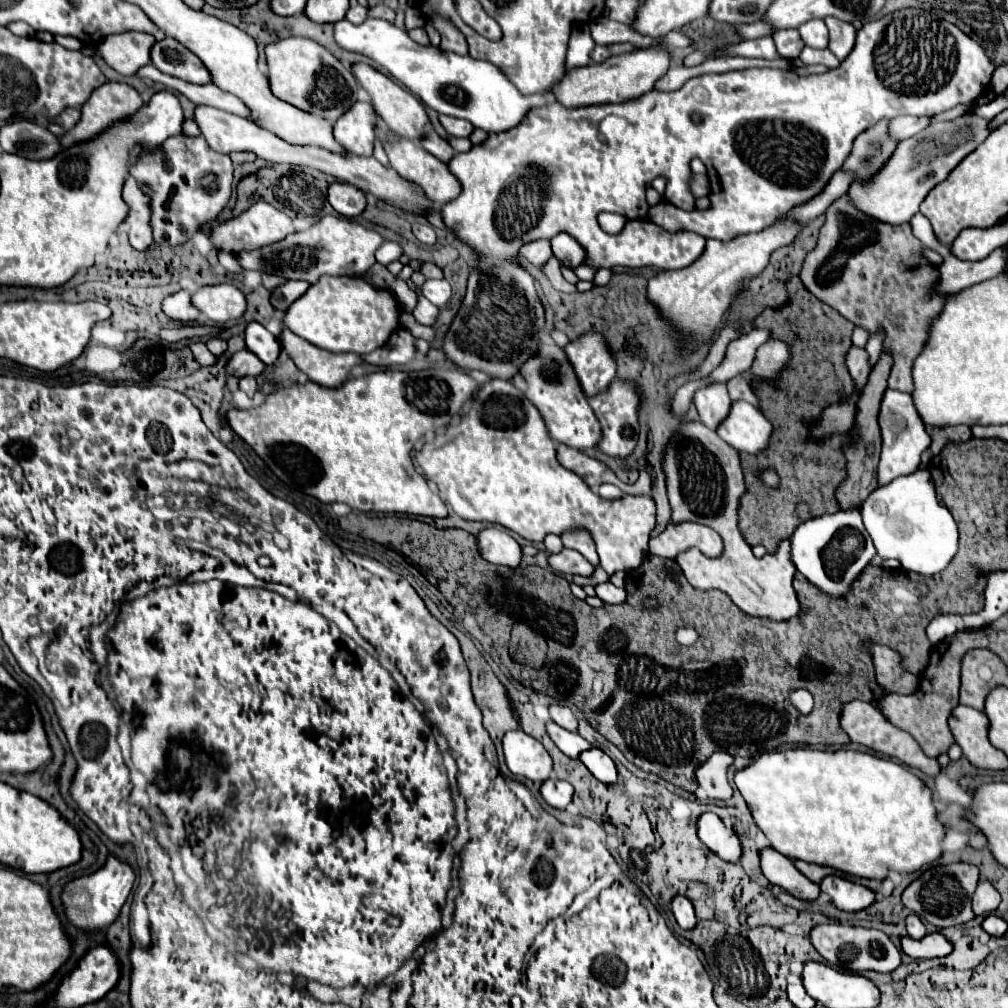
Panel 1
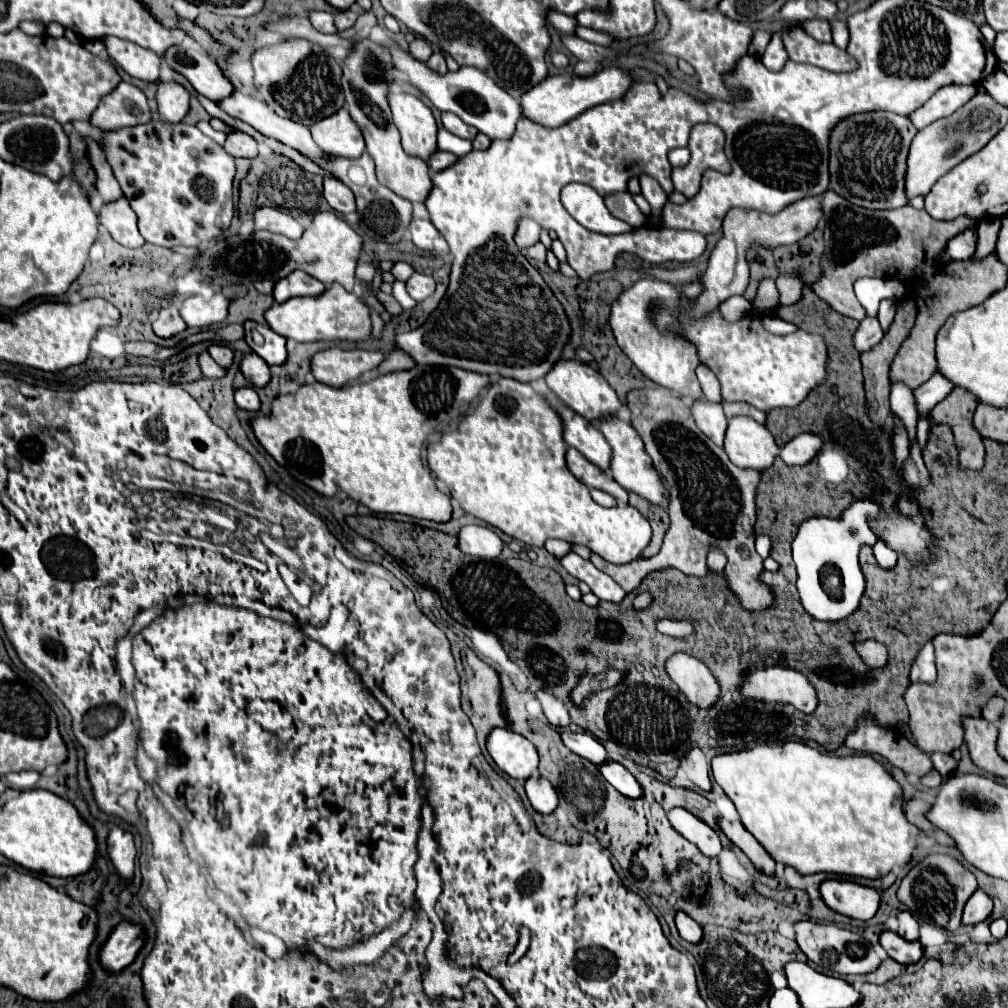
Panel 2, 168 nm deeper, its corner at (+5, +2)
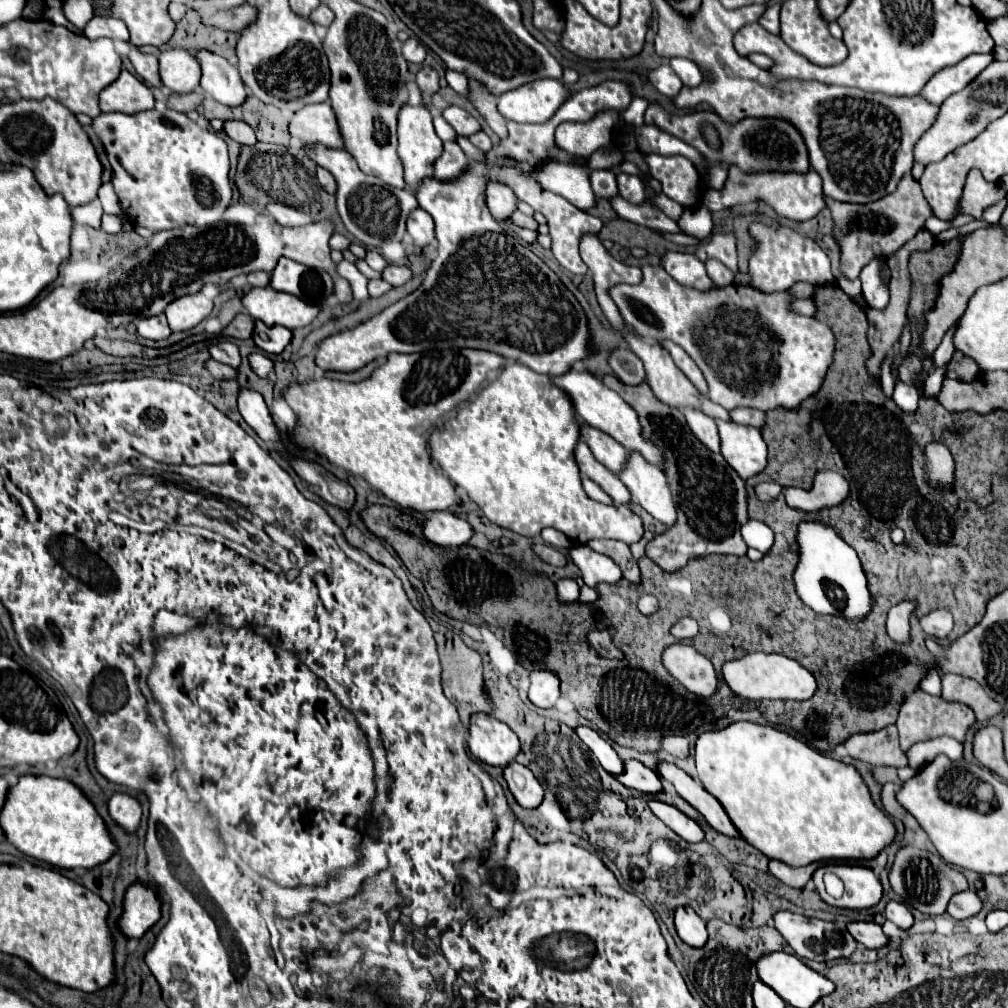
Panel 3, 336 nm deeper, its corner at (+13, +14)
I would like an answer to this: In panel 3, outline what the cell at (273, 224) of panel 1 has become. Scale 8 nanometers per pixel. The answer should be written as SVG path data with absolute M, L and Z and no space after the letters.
M268 203L264 213L272 215L284 227L298 227L298 225L306 225L306 223L312 221L308 215L296 211L294 207L288 207L284 203Z

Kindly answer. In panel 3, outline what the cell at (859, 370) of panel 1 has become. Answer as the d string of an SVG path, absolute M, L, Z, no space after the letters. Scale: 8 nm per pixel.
M878 257L872 263L868 263L860 273L860 281L862 281L862 295L868 307L882 311L888 305L890 293L888 285L880 281L880 261L884 261L884 257Z

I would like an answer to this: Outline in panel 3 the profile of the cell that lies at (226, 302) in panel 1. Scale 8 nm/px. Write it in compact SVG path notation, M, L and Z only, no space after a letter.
M198 291L194 295L184 295L174 299L164 313L168 317L170 329L176 333L176 331L186 331L198 325L204 317L210 315L212 307L214 307L212 299L208 299L202 291Z

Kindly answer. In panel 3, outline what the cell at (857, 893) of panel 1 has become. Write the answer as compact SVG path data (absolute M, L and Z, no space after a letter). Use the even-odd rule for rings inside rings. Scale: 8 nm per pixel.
M824 865L824 867L814 871L812 879L816 883L816 891L820 893L822 901L826 901L828 905L840 907L840 909L874 907L882 897L882 885L880 885L876 873L868 867L860 867L860 865ZM824 873L834 873L842 879L844 895L840 899L834 899L824 891L824 883L822 883Z

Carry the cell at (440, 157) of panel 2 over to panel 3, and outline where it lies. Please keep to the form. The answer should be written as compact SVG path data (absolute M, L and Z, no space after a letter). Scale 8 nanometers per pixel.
M444 143L442 155L434 161L434 175L442 181L450 181L452 177L458 177L468 165L468 157L460 149L458 143Z

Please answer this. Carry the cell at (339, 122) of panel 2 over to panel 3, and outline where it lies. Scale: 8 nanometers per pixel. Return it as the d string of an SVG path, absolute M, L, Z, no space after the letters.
M314 103L302 107L290 121L290 135L302 143L322 143L334 149L344 145L342 133L330 103Z

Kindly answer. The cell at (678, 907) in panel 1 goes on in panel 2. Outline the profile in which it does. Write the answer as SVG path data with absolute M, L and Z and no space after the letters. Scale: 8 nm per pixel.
M682 911L676 913L676 927L678 927L678 933L684 941L694 943L694 945L702 941L702 927Z

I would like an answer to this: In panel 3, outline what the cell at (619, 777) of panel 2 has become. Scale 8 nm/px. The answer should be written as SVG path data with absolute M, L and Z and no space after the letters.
M624 761L624 771L620 775L614 775L616 781L620 781L622 785L642 791L642 793L658 793L662 791L662 783L658 779L658 775L648 769L646 765L642 765L640 761Z

